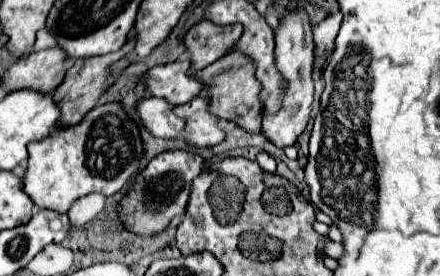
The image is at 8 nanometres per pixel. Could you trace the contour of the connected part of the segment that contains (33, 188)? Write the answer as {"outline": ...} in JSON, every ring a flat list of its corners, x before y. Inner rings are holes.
{"outline":[[121,102,95,106,75,126,55,126,43,140,31,142,29,166,23,176,23,190,39,208,67,212,71,204,91,192,117,194,139,170,143,140,139,126,129,120]]}

